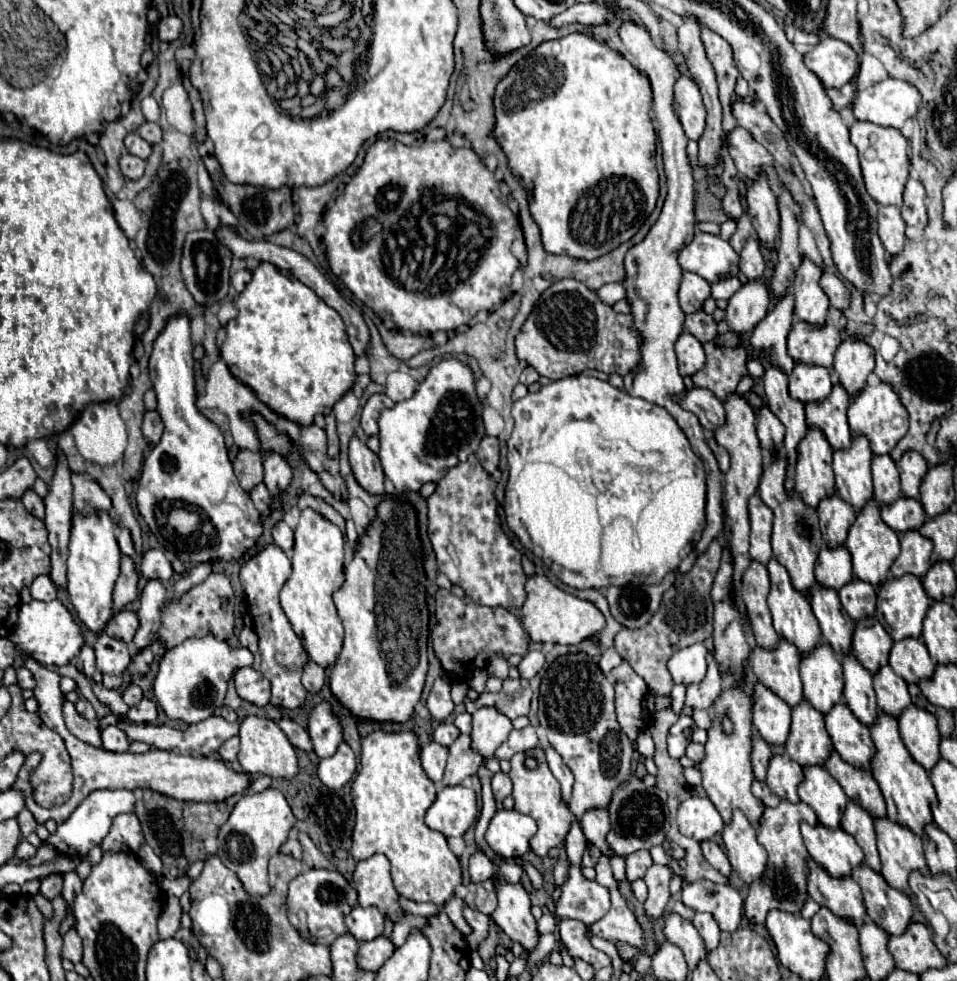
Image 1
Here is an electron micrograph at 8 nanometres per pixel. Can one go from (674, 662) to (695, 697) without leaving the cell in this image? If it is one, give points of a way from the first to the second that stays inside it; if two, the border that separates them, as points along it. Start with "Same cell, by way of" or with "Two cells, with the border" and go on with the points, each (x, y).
Two cells, with the border (686, 686), (694, 683), (700, 683), (700, 681), (702, 681), (702, 679), (704, 679), (704, 677), (706, 676), (706, 655), (708, 647)

